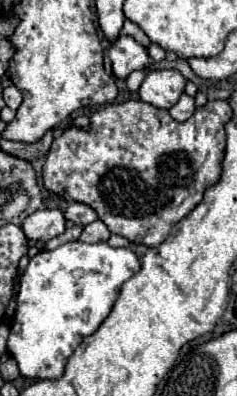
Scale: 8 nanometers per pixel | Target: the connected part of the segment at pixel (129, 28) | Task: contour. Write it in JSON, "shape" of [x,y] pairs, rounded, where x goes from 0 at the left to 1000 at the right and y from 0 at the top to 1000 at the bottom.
{"shape":[[[540,48],[523,53],[523,61],[511,76],[511,88],[553,91],[612,121],[624,121],[629,114],[637,111],[620,88],[570,58],[557,58]]]}

